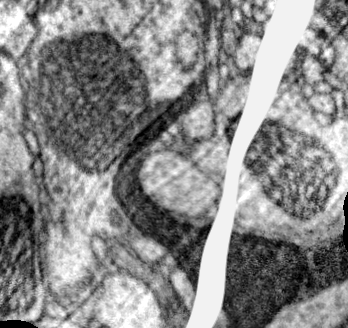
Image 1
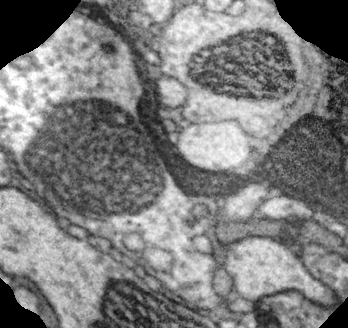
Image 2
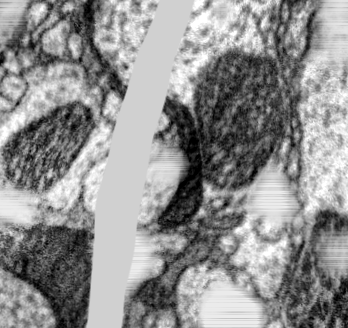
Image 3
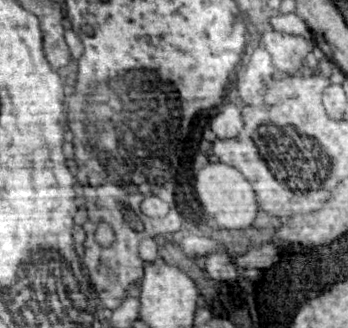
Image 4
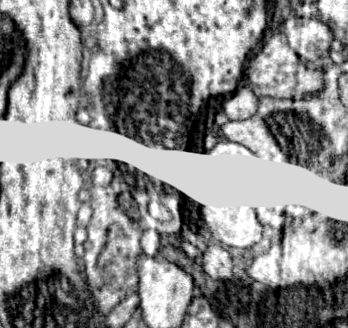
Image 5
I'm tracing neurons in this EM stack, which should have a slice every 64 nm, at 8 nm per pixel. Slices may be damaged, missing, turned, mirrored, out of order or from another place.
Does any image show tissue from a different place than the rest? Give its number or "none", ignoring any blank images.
none

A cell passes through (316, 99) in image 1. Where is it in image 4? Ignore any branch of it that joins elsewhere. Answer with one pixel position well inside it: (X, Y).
(335, 101)

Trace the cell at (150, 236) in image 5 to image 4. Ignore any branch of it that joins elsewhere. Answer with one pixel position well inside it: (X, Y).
(149, 248)

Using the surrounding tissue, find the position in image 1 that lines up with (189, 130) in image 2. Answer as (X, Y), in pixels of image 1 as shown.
(175, 157)

